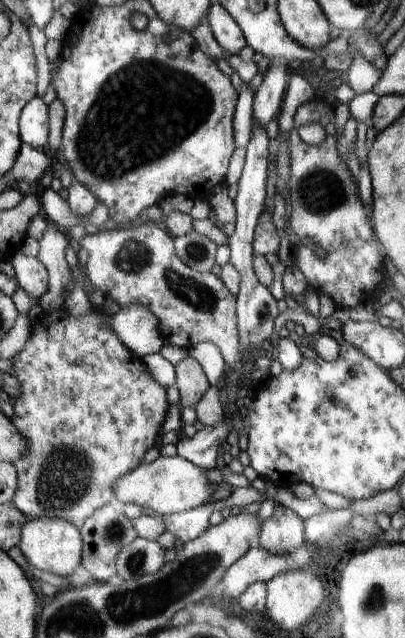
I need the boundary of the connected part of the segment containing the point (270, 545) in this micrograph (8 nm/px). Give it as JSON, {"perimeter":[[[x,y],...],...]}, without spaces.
{"perimeter":[[[277,505],[272,517],[263,521],[257,546],[276,554],[291,554],[307,543],[304,537],[304,520],[283,505]]]}

